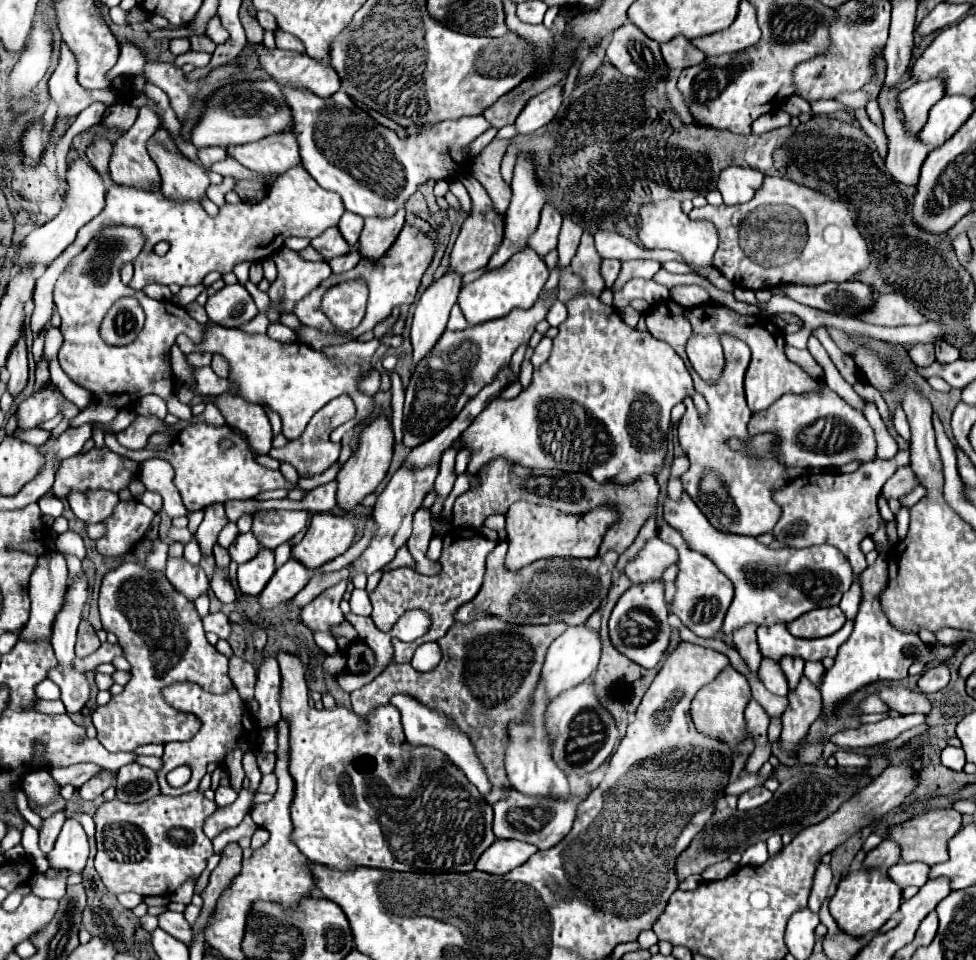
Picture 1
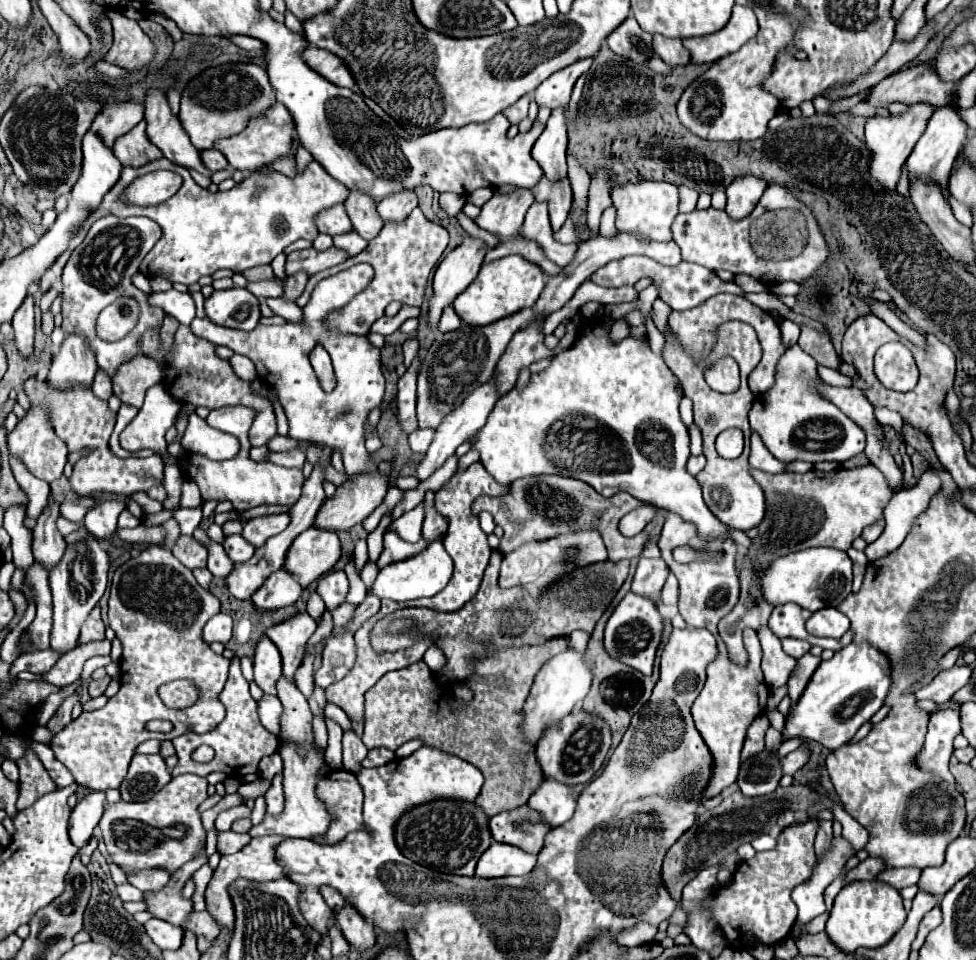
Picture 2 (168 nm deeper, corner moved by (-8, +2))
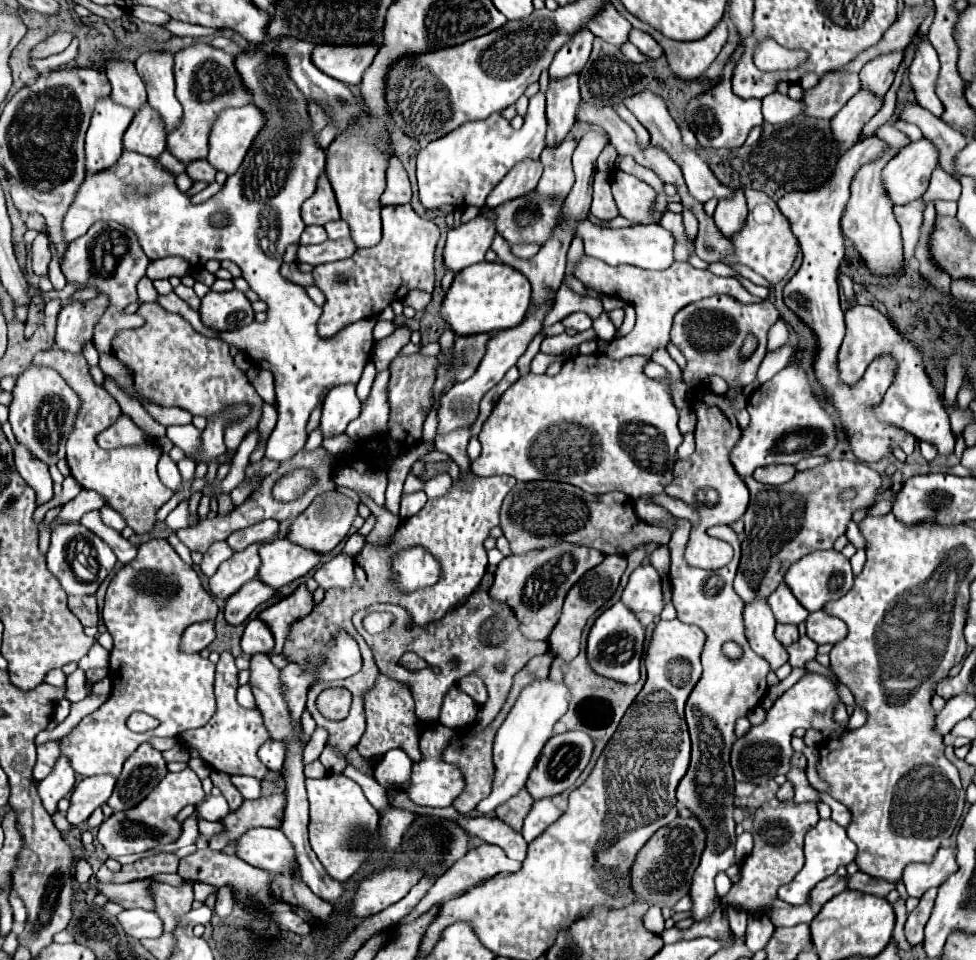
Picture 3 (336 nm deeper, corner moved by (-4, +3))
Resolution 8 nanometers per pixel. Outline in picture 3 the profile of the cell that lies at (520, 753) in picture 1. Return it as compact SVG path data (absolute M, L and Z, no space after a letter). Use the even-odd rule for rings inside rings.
M543 798L543 800L537 800L533 802L533 808L529 812L529 816L525 818L525 824L523 824L523 838L527 842L533 842L541 832L547 830L547 826L551 826L557 818L561 816L561 810L553 804L551 798Z

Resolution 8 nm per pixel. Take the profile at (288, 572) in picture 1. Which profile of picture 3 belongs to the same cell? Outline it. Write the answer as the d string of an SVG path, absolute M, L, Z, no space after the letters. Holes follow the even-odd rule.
M253 578L247 584L243 584L243 588L239 588L239 592L235 592L235 596L227 598L225 604L225 620L231 626L241 624L243 620L249 618L249 614L261 606L261 602L267 602L271 596L275 594L273 588L269 588L267 584L263 584L261 580Z

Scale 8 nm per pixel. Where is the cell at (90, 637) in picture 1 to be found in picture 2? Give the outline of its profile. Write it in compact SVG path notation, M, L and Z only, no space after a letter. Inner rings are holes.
M95 607L81 627L81 639L79 641L89 643L89 641L99 641L99 639L105 639L105 625L101 621L99 607Z

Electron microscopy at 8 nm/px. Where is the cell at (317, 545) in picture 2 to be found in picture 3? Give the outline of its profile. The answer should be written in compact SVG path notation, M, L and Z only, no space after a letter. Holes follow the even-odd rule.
M285 538L265 542L259 548L259 558L259 580L275 590L305 576L321 560L317 552L309 552Z

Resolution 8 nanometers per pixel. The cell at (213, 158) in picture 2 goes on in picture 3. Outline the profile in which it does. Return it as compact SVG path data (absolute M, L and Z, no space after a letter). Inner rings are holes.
M195 160L195 162L187 164L185 172L187 172L187 176L189 176L193 182L201 180L201 182L211 184L211 182L215 180L215 172L217 172L217 170L211 168L211 164L209 164L207 160Z

